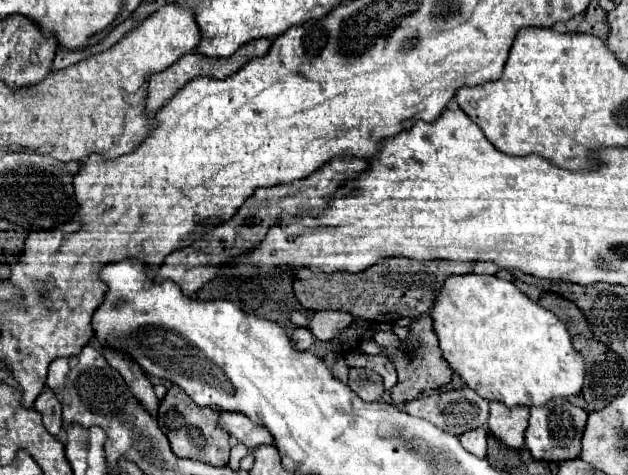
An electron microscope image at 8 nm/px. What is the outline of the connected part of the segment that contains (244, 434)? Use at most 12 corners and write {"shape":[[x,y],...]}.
{"shape":[[220,412],[218,426],[250,450],[272,444],[264,426]]}

